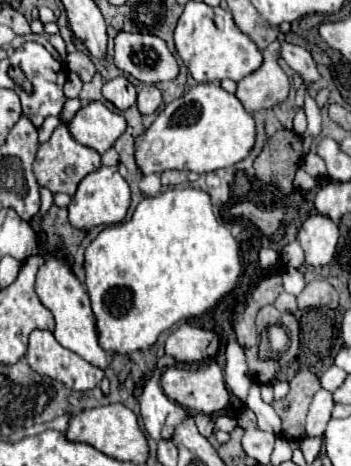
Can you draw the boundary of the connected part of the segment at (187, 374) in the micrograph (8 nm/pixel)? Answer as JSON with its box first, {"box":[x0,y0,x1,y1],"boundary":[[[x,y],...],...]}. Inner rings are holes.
{"box":[160,359,230,413],"boundary":[[[214,359],[210,363],[202,363],[198,369],[168,367],[160,383],[172,401],[198,413],[218,413],[230,401],[222,367]]]}

